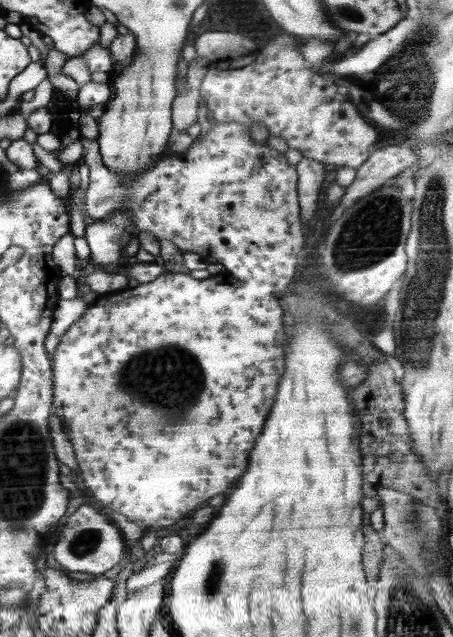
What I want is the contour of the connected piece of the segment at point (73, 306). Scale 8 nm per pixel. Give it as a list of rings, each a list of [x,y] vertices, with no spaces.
[[[82,287],[77,297],[70,301],[60,301],[59,307],[56,307],[52,329],[48,332],[46,339],[47,351],[52,356],[55,354],[56,348],[60,347],[67,331],[88,311],[89,304],[84,301],[84,294],[87,292],[88,289]]]

